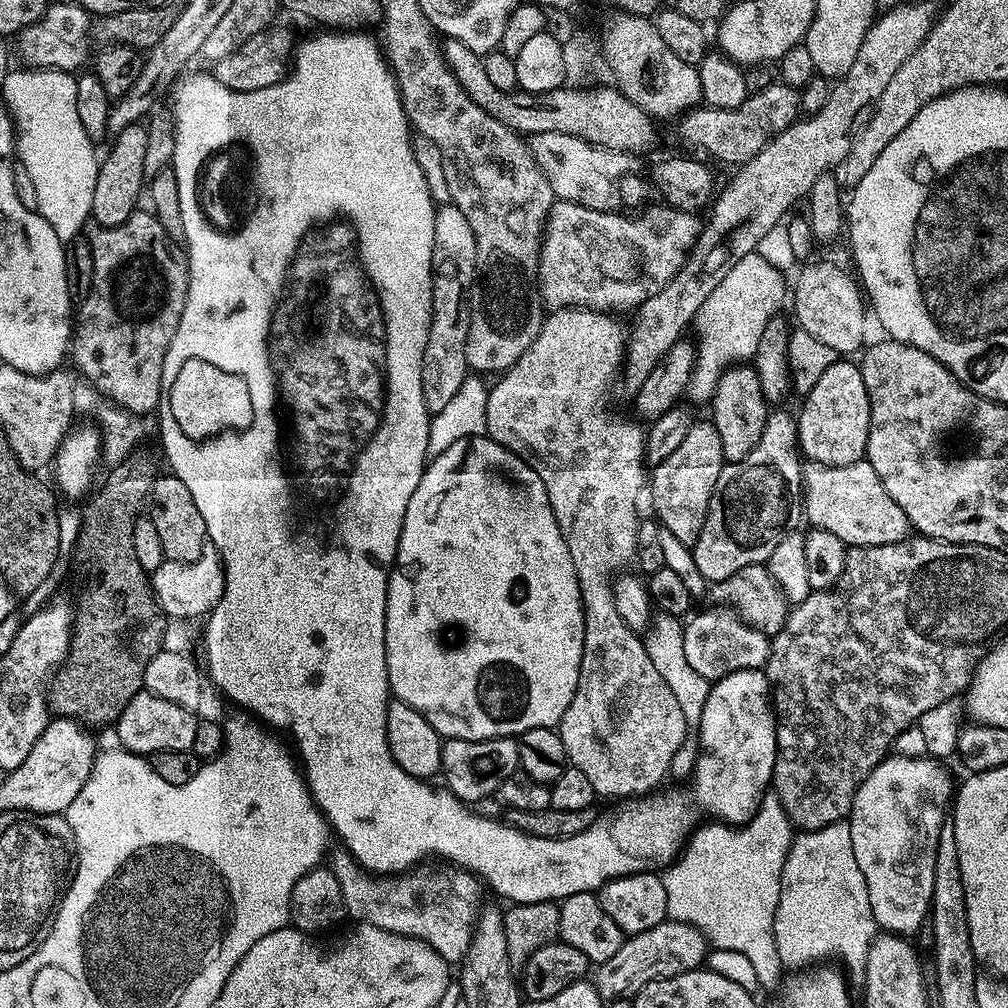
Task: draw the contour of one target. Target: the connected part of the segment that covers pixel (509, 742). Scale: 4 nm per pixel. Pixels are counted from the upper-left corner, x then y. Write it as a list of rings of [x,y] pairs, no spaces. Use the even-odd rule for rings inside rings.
[[[495,736],[493,740],[444,740],[440,772],[447,791],[465,802],[491,797],[520,768],[520,746],[513,737]]]

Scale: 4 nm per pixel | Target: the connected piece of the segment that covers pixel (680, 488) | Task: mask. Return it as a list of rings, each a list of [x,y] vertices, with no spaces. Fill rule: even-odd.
[[[704,418],[701,424],[692,422],[686,438],[679,443],[678,450],[651,469],[650,492],[652,488],[652,504],[656,507],[655,519],[663,528],[670,530],[670,534],[674,534],[678,542],[689,546],[698,542],[702,526],[706,522],[710,498],[718,482],[718,474],[725,471],[725,468],[722,438],[718,438],[718,430],[711,419]]]

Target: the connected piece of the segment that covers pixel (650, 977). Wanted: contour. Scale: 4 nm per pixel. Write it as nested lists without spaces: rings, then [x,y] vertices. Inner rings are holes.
[[[669,918],[650,930],[628,936],[618,954],[595,969],[596,992],[605,1002],[634,998],[650,982],[697,971],[705,963],[709,951],[710,945],[698,929]]]

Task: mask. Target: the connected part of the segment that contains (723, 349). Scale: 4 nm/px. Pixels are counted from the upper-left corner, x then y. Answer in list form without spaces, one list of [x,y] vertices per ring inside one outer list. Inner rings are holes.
[[[755,251],[746,254],[738,262],[732,264],[730,274],[726,274],[726,278],[722,278],[722,282],[718,282],[718,286],[711,291],[710,296],[706,298],[706,302],[702,302],[702,308],[698,310],[696,314],[696,319],[694,321],[694,332],[696,330],[696,340],[694,339],[694,363],[692,365],[692,376],[688,379],[688,389],[686,391],[687,399],[704,400],[704,402],[711,401],[714,390],[722,378],[722,374],[728,368],[743,365],[745,362],[751,361],[753,357],[755,357],[758,348],[758,338],[762,336],[762,330],[766,328],[772,316],[779,311],[778,304],[782,303],[783,300],[785,303],[786,292],[784,296],[784,278],[786,278],[786,276],[783,271],[775,269],[774,266],[770,266],[770,263],[766,262],[766,259],[760,257]]]

